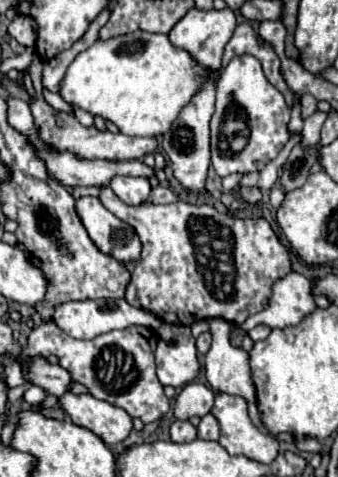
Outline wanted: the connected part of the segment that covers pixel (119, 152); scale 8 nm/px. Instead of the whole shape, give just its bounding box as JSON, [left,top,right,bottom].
[29,93,157,161]

